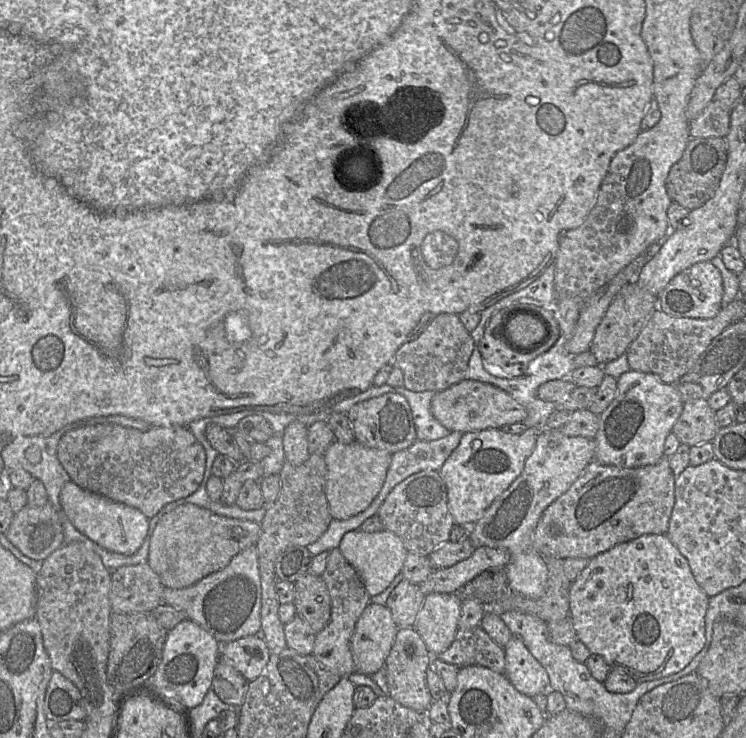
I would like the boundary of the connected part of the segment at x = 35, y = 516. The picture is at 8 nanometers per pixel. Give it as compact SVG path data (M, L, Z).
M48 501L42 507L24 506L15 513L4 533L23 555L43 561L64 544L58 514Z

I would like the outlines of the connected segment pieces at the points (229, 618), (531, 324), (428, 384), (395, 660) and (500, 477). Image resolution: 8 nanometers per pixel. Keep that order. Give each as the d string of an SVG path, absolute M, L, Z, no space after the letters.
M256 545L241 551L225 568L209 574L196 584L182 589L164 587L162 593L162 603L185 612L187 619L199 624L219 643L256 635L261 629L261 598Z
M518 314L514 318L508 318L504 325L506 336L510 340L509 347L513 350L525 350L525 342L532 341L533 350L541 347L538 328L544 328L544 323L533 317L532 314Z
M443 313L437 315L418 338L403 344L397 350L394 366L403 372L404 387L407 390L437 393L464 380L473 349L474 341L458 315Z
M414 627L399 629L385 662L385 675L389 696L404 707L427 713L434 702L427 687L427 669L431 668L432 655Z
M527 428L520 435L504 433L501 429L485 429L464 433L459 445L442 465L439 473L447 488L448 508L454 524L473 525L523 471L527 458L532 454L537 438L543 429Z

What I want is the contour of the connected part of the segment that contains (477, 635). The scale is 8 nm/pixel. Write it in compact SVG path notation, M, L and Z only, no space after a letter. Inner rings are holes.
M480 626L458 629L450 647L438 659L458 668L479 665L495 672L505 672L504 647L499 646Z

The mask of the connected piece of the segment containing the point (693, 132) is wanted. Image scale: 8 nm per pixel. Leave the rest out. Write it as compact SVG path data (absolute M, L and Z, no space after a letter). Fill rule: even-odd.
M716 100L711 101L699 116L690 122L690 137L726 137L730 131L730 111L722 108Z

